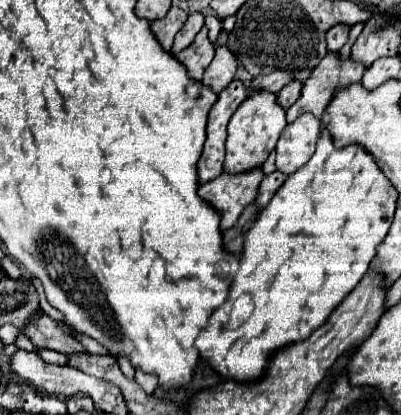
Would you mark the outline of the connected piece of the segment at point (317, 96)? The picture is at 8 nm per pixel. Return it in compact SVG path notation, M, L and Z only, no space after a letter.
M330 51L312 71L312 75L304 81L300 99L286 111L288 123L292 123L306 111L320 119L326 111L326 105L334 99L336 91L344 89L344 85L360 83L364 69L364 63L354 61L352 57L342 59L340 53Z

